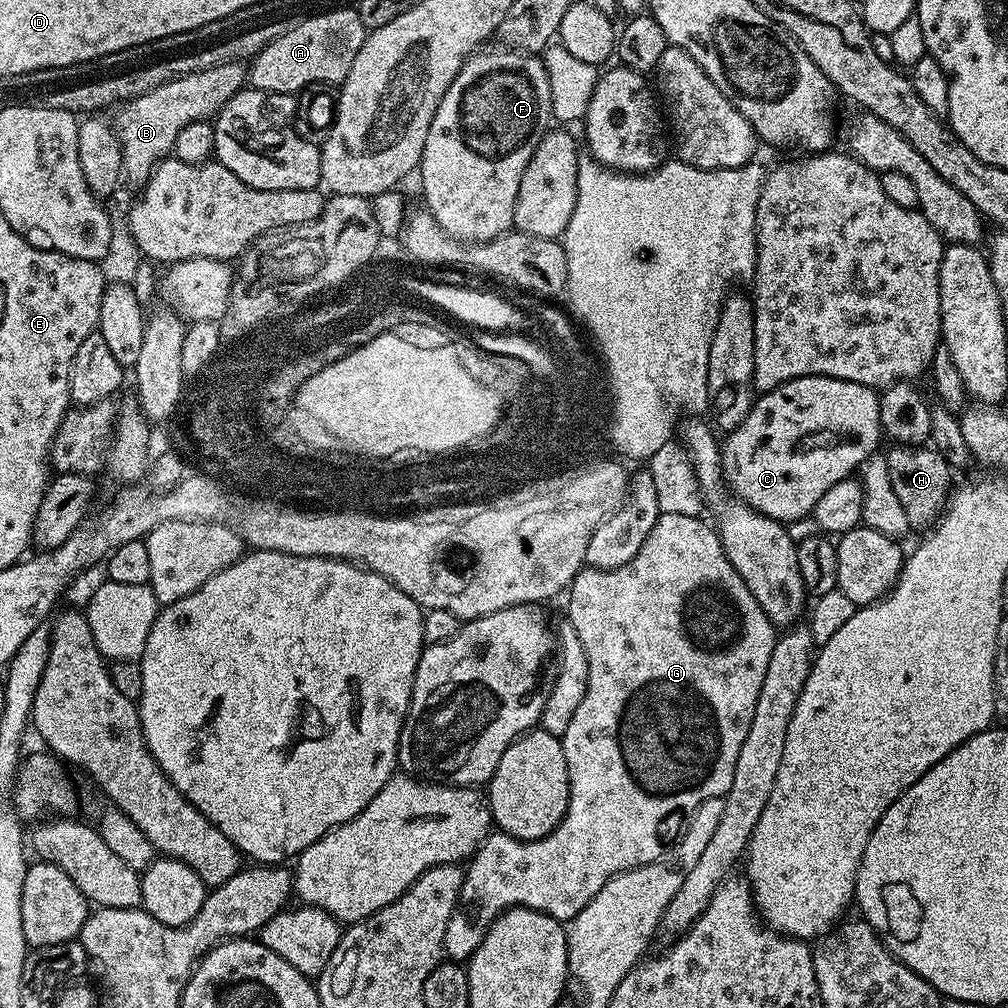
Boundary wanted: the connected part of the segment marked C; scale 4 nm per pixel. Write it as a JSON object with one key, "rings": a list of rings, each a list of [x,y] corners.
{"rings":[[[803,376],[763,393],[744,421],[723,437],[720,471],[727,491],[735,499],[770,518],[791,522],[811,514],[818,498],[834,482],[849,479],[877,451],[879,440],[882,440],[882,429],[877,389],[829,376]]]}

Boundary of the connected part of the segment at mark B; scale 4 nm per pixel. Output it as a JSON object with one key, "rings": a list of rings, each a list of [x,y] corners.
{"rings":[[[243,63],[215,64],[201,72],[191,72],[174,78],[138,98],[128,101],[114,116],[114,127],[124,159],[123,175],[135,186],[142,186],[156,169],[156,165],[172,152],[178,138],[178,130],[190,126],[190,122],[211,121],[224,103],[245,87],[246,68]]]}

